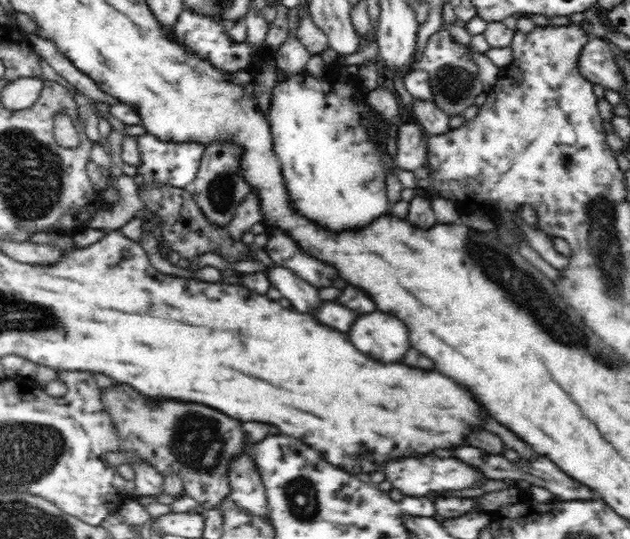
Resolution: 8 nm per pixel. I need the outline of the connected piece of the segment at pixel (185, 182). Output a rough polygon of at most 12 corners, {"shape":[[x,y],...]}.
{"shape":[[141,135],[134,180],[190,188],[205,146]]}

